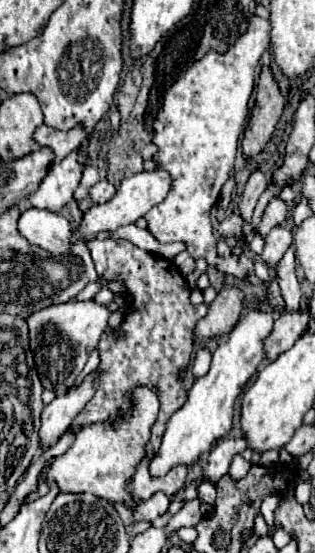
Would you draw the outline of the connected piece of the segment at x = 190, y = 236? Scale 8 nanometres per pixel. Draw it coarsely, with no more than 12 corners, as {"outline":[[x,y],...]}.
{"outline":[[252,16],[168,88],[152,140],[172,188],[144,216],[162,244],[234,278],[210,216],[232,174],[270,26]]}

